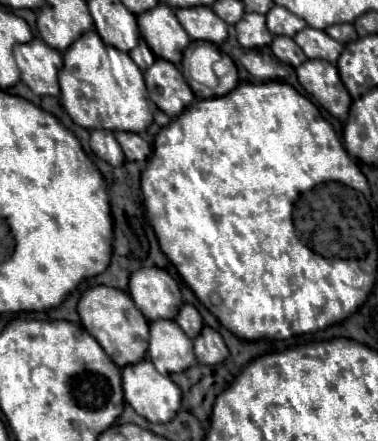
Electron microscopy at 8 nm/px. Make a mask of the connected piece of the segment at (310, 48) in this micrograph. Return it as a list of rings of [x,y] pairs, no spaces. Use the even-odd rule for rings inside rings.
[[[306,26],[302,32],[298,32],[298,36],[294,36],[294,40],[308,58],[322,58],[328,62],[336,62],[344,48],[334,38],[330,38],[324,30],[310,28],[310,26]]]

